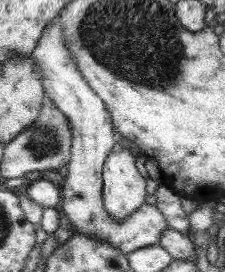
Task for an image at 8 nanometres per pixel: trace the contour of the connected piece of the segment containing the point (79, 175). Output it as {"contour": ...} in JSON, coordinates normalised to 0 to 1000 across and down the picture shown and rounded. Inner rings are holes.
{"contour":[[[253,63],[222,96],[191,107],[133,210],[156,221],[173,250],[196,346],[289,426],[320,496],[316,574],[293,610],[302,640],[267,699],[271,743],[258,757],[307,809],[320,846],[413,879],[453,879],[556,938],[609,912],[693,901],[751,831],[711,772],[684,754],[640,746],[542,809],[507,809],[462,772],[449,724],[458,688],[449,629],[462,585],[516,526],[516,500],[498,493],[493,426],[462,379],[391,316],[316,217],[311,188],[276,147]]]}

